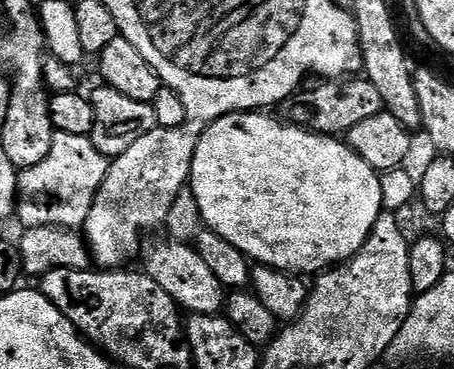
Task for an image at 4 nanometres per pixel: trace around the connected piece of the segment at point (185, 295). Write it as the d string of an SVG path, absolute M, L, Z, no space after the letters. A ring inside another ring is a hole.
M164 238L157 244L146 248L143 249L143 252L145 251L143 271L147 272L150 278L154 278L154 282L158 282L158 286L162 286L162 290L166 290L166 294L170 294L172 301L185 313L215 316L225 307L226 289L224 284L218 282L218 278L214 278L210 266L206 266L206 262L202 262L200 253L196 251L195 247Z

